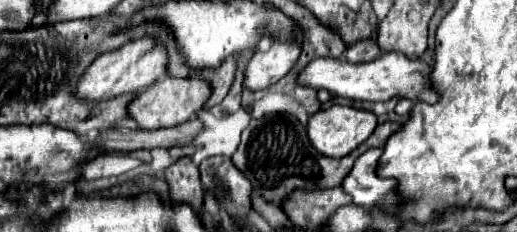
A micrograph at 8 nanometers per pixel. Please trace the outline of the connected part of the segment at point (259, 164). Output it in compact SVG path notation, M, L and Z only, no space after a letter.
M268 114L250 124L242 132L242 142L232 156L236 168L252 182L254 192L264 196L266 200L280 204L284 196L288 196L294 188L334 188L340 186L342 178L352 170L354 160L370 148L382 148L392 132L398 130L398 124L386 122L376 126L376 132L356 150L352 150L344 158L328 158L322 156L308 140L306 126L292 114Z

